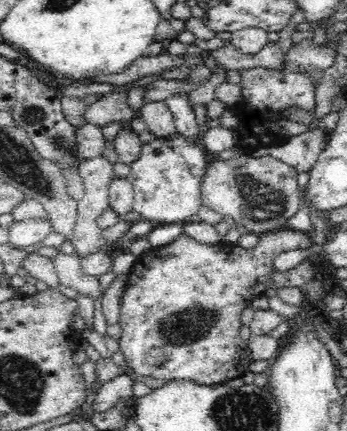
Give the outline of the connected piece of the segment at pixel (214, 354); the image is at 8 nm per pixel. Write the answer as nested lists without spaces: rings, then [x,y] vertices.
[[[285,227],[260,235],[253,249],[245,249],[236,244],[197,243],[183,232],[169,245],[152,248],[137,257],[128,273],[118,319],[119,327],[123,329],[118,339],[119,348],[134,378],[146,383],[153,379],[188,380],[199,385],[224,385],[229,380],[242,378],[253,360],[248,345],[239,337],[241,313],[259,295],[274,293],[284,286],[303,288],[315,277],[315,265],[311,259],[302,260],[295,269],[285,273],[277,273],[273,267],[273,259],[283,251],[309,249],[314,244],[311,238],[308,232]]]

